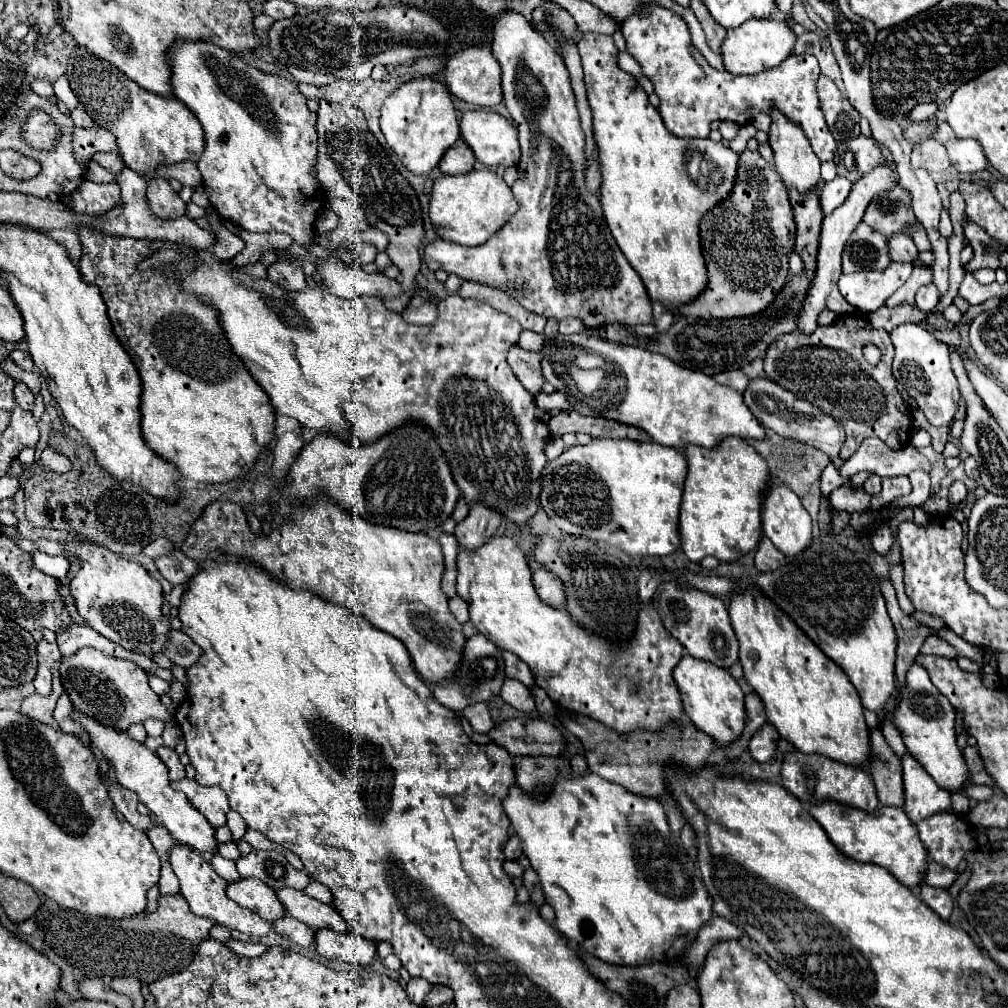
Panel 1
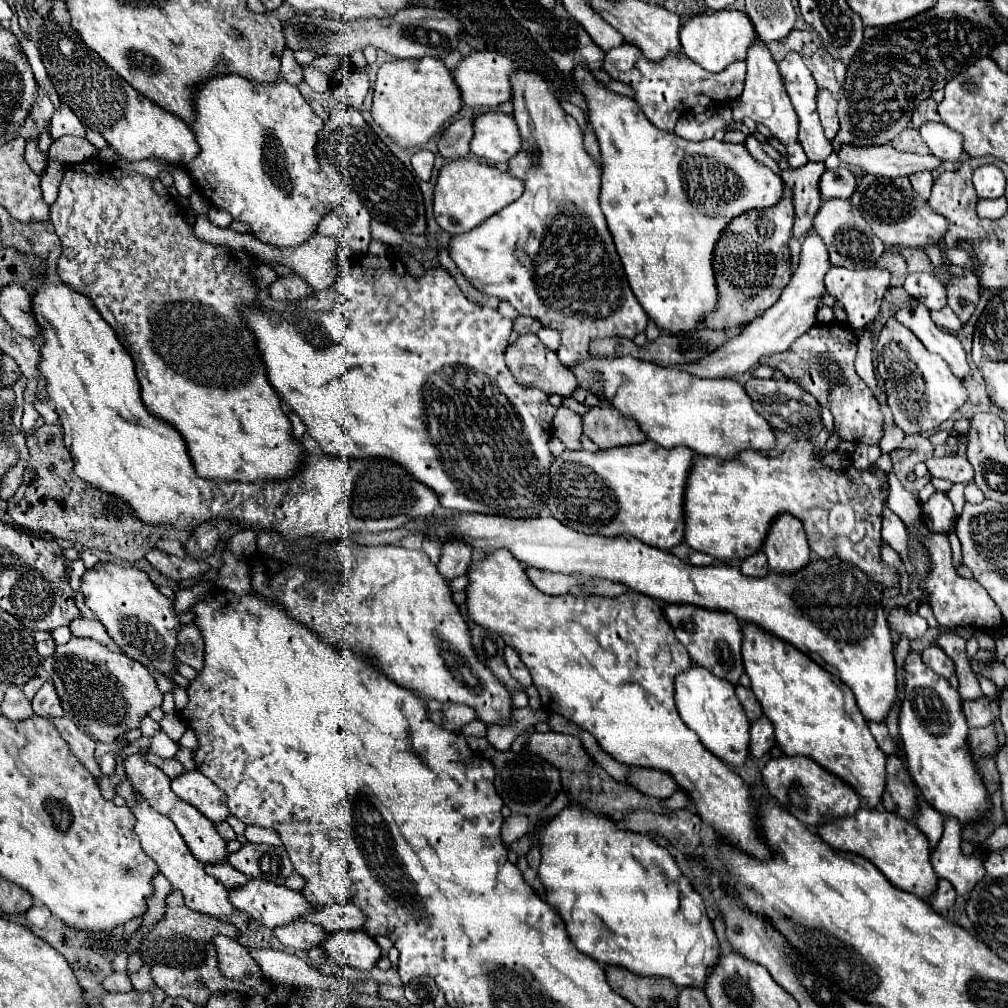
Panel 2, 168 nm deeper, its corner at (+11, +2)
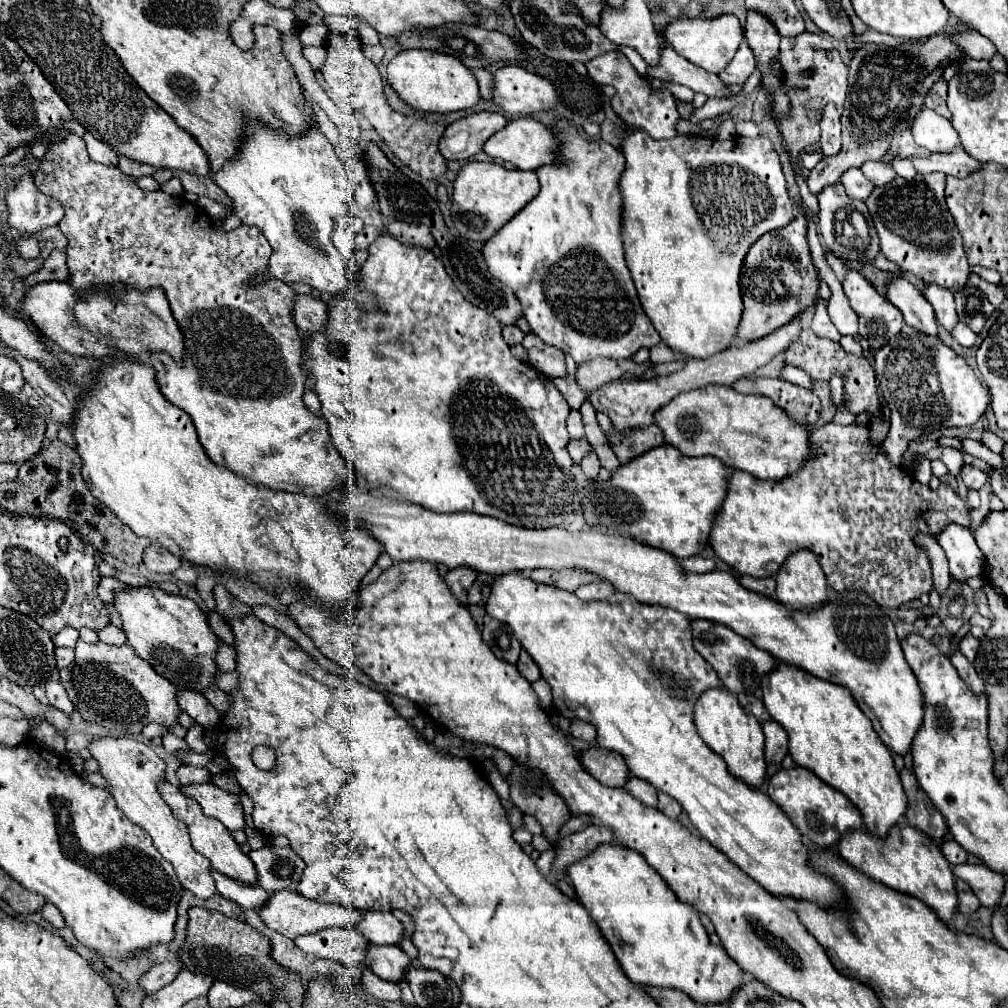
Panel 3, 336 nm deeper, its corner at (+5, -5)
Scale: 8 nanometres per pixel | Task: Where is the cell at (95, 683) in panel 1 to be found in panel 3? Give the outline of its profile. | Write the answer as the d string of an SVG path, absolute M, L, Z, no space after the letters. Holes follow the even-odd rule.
M78 641L76 659L70 667L60 671L60 681L78 713L86 721L106 727L110 735L138 735L152 721L172 727L182 713L176 701L178 689L158 675L148 661L140 659L128 643L106 645L98 641L96 645L90 645Z

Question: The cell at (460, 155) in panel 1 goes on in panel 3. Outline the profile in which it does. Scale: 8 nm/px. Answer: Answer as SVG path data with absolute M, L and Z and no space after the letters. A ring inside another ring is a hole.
M480 111L466 119L458 119L448 125L446 133L440 139L440 153L448 161L462 161L478 155L484 141L506 127L508 119L498 111Z

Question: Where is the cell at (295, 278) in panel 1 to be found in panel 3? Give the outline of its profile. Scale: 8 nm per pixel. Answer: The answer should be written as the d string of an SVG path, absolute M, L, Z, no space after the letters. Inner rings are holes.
M300 295L294 303L294 323L304 335L324 331L328 323L328 305L310 295Z

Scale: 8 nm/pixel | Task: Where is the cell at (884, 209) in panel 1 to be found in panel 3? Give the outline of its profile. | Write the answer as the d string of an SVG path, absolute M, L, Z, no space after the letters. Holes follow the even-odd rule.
M918 173L912 181L898 177L890 185L876 187L866 199L866 205L880 237L880 251L890 261L928 285L934 283L958 291L970 277L970 265L966 261L962 235L944 201L944 183L944 173Z

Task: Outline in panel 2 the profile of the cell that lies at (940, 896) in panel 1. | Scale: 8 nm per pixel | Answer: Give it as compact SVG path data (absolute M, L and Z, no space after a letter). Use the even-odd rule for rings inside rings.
M938 880L938 886L928 902L936 912L942 912L948 910L954 904L954 900L956 900L956 892L952 890L952 884L948 880Z

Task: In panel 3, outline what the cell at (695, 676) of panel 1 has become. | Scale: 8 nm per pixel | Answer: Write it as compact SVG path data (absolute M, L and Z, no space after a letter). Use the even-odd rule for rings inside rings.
M708 689L708 693L704 693L700 701L696 701L694 713L698 735L716 755L720 755L726 761L728 773L738 777L748 787L760 787L766 775L766 761L764 761L764 733L756 717L752 713L746 713L746 709L738 705L738 699L730 695L728 689Z

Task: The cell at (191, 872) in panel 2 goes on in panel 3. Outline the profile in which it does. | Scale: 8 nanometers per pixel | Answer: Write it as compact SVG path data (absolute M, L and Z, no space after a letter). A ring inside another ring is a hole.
M100 735L96 739L90 739L88 751L98 761L98 771L108 781L112 789L110 795L114 797L116 805L124 811L124 815L130 821L140 825L152 837L154 847L166 859L170 859L182 887L202 899L216 895L214 879L210 875L210 861L192 847L186 825L172 815L172 809L158 793L158 783L166 781L166 761L158 753L154 753L154 749L148 743L142 743L132 737Z

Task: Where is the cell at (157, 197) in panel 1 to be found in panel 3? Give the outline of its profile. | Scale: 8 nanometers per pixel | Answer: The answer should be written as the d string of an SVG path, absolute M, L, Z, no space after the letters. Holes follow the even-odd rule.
M68 135L62 143L58 145L50 145L42 163L40 163L40 169L34 173L34 185L54 197L56 201L62 203L64 207L64 217L62 221L58 223L58 227L62 229L62 233L66 235L68 239L68 247L66 247L66 255L68 255L68 269L70 269L70 285L78 287L78 289L90 289L90 287L104 287L104 289L110 289L112 285L124 285L124 287L132 287L132 289L138 289L138 291L146 291L150 287L156 287L160 285L166 295L168 295L168 301L170 301L170 307L172 307L172 313L184 333L184 345L186 345L186 355L182 359L182 367L174 363L174 359L166 353L152 353L150 355L150 361L156 369L156 379L158 379L158 385L160 385L160 391L166 395L166 399L174 405L178 405L180 409L184 409L190 417L192 417L192 423L198 431L198 439L202 443L202 447L206 449L208 457L214 461L214 463L220 463L222 467L226 469L232 469L236 475L242 475L244 479L252 481L254 485L264 485L268 489L274 489L274 491L286 491L286 493L300 493L300 495L318 495L318 497L324 497L332 491L342 491L350 485L356 485L358 477L356 477L356 471L348 465L348 461L336 451L336 447L332 445L332 439L330 439L330 433L328 433L328 423L324 417L320 415L314 415L302 401L302 395L304 395L304 385L306 385L306 379L308 379L308 371L302 367L304 365L304 341L300 337L300 331L292 319L292 305L296 301L296 293L292 291L292 287L284 281L278 281L278 279L268 279L260 285L254 285L254 287L246 287L246 279L252 277L252 275L260 275L266 271L266 265L268 265L268 257L272 253L272 247L268 245L266 237L262 235L262 231L254 225L240 225L232 231L218 231L212 227L212 219L208 217L206 211L202 211L198 205L190 203L184 199L184 195L168 195L164 191L144 191L136 185L136 179L134 177L128 177L124 175L118 167L106 167L106 165L100 165L96 161L90 159L88 151L86 151L86 143L78 137L78 135Z

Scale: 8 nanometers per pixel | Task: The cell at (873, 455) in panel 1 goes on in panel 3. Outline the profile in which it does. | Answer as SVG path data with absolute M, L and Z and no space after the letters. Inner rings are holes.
M964 465L960 473L962 473L964 483L966 483L970 489L976 489L976 491L982 489L984 483L988 481L988 473L982 471L982 469L976 469L976 467L972 467L972 465Z

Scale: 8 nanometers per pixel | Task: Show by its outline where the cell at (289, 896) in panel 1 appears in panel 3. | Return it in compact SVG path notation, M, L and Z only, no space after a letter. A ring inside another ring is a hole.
M364 911L358 929L362 929L374 945L400 945L404 939L404 925L392 913Z

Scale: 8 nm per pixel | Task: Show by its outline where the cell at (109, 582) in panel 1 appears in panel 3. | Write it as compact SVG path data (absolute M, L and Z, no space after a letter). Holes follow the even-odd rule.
M130 587L116 595L116 609L124 621L128 643L146 659L162 677L178 689L198 691L214 685L218 667L214 663L218 637L208 625L206 613L188 597L164 593L158 587Z

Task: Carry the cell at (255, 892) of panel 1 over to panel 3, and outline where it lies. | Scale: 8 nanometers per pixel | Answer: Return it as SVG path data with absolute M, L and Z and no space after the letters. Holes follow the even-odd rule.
M278 891L270 897L270 901L266 903L264 909L260 909L262 919L270 925L270 929L282 933L284 937L298 937L298 935L306 935L306 933L316 933L328 927L348 927L348 925L358 925L358 921L362 919L362 913L358 909L352 907L342 907L342 905L334 905L334 903L318 903L312 899L302 897L300 893L292 893L292 891Z

